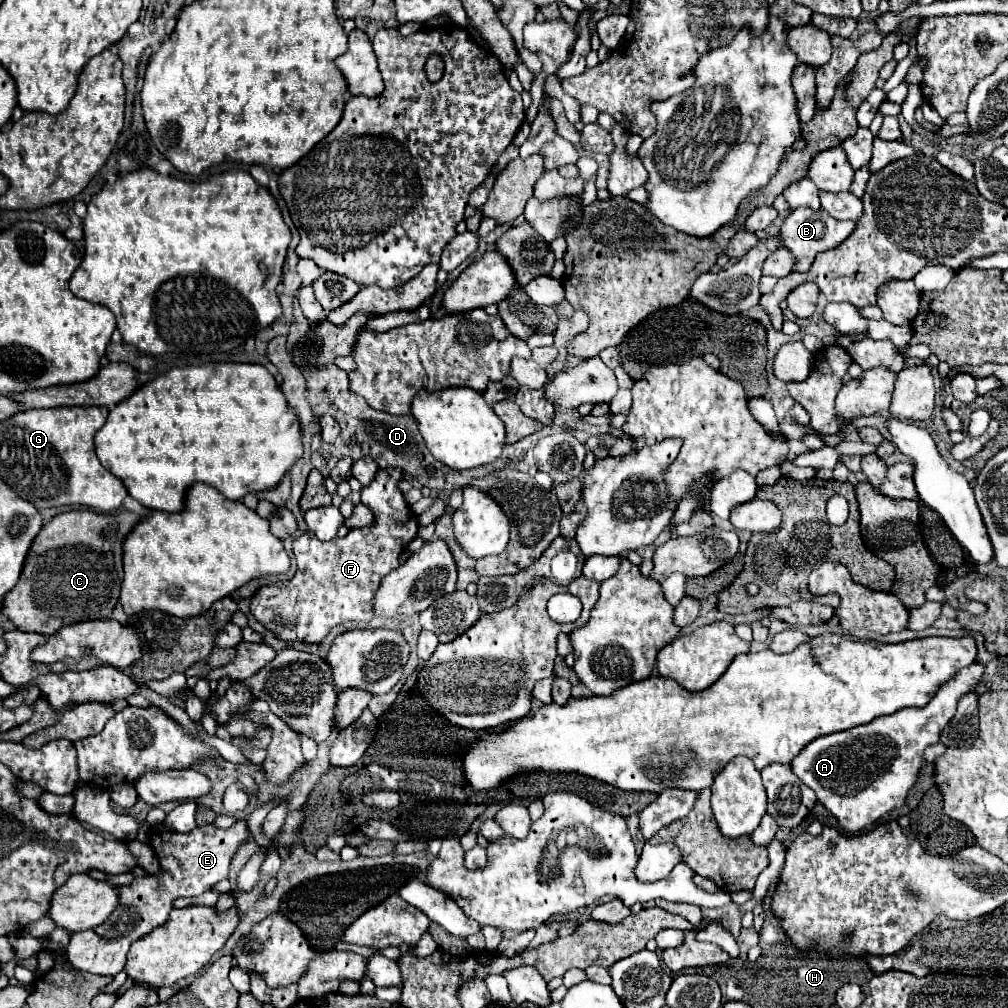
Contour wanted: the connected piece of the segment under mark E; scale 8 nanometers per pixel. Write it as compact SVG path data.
M166 824L150 826L148 840L160 860L160 872L148 874L142 878L134 878L132 884L122 886L120 892L120 906L114 910L114 914L102 922L100 926L80 932L78 938L70 938L70 944L66 946L66 960L70 966L82 972L100 974L100 976L116 976L124 964L130 944L136 938L142 938L152 928L166 922L172 902L180 896L198 896L206 890L210 890L212 884L226 880L230 872L230 860L234 850L248 838L244 824L234 824L226 830L208 826L198 826L196 830L188 834L178 834Z

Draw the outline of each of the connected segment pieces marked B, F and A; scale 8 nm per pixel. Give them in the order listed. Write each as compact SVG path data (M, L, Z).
M796 208L792 210L782 226L780 226L780 236L782 236L782 246L786 246L794 256L796 256L796 272L808 272L816 254L826 252L842 244L856 228L856 222L850 220L836 220L830 214L826 214L822 208L820 210L808 210L808 208Z
M386 468L378 470L370 486L362 488L362 504L376 516L374 526L354 528L346 538L334 538L330 542L320 542L312 532L296 538L294 556L298 572L286 582L262 586L256 592L250 606L254 618L282 640L304 640L310 644L324 640L342 622L370 622L374 618L372 598L382 578L400 566L400 552L418 534L418 520L398 490L400 480L402 470Z
M974 662L974 666L960 670L960 674L956 674L956 678L944 682L944 686L940 686L940 690L934 694L934 698L922 708L904 708L904 710L898 710L896 714L880 716L864 726L856 726L856 728L840 732L840 734L830 734L828 738L816 738L816 742L810 742L792 760L792 764L790 764L792 772L806 786L810 786L816 792L818 800L832 812L832 816L838 820L844 834L856 836L858 832L870 830L882 816L900 808L906 802L910 788L918 782L920 768L924 766L924 756L922 756L924 748L932 746L940 740L944 726L952 720L952 716L956 712L958 700L962 698L964 692L970 692L980 684L984 670L986 670L986 666L980 662Z

